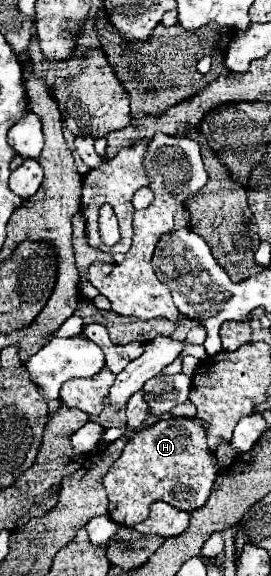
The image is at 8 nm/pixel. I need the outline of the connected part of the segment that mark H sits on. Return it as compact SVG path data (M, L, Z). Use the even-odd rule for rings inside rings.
M172 417L166 421L158 421L156 425L142 431L136 431L128 439L118 461L104 475L104 487L110 499L110 517L100 515L86 525L92 545L110 545L112 537L118 531L118 525L134 527L136 523L148 519L150 505L154 501L164 501L184 511L194 511L202 507L212 493L216 475L229 472L230 468L218 467L216 457L206 445L206 431L196 425L194 419Z

